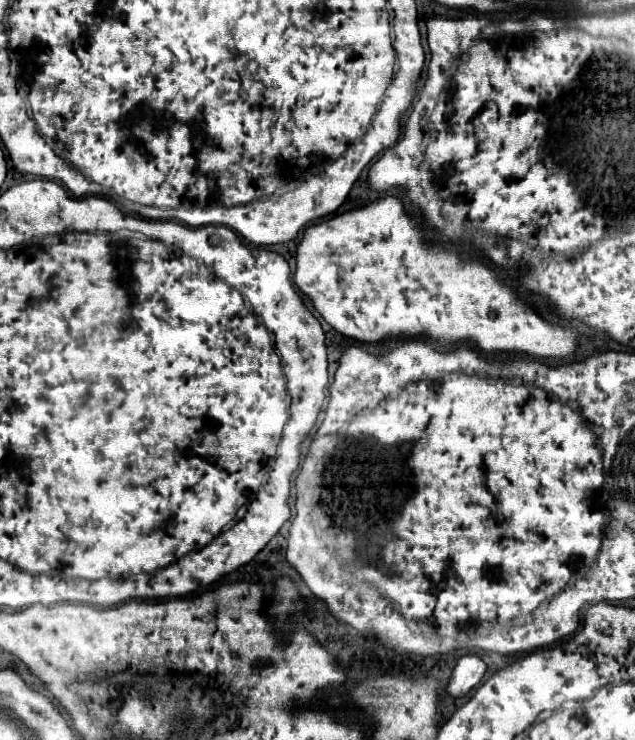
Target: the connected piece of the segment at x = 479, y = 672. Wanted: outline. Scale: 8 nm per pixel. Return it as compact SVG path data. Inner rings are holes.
M465 655L457 661L457 673L453 669L451 681L449 681L445 691L451 697L463 697L473 687L479 685L483 675L485 675L485 663L477 655Z

